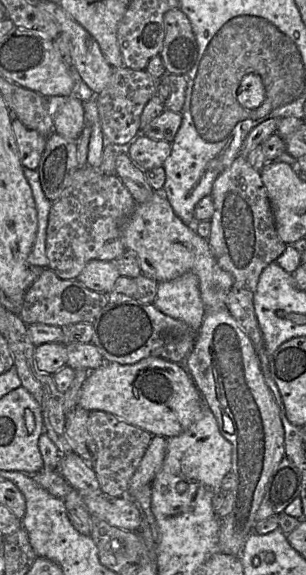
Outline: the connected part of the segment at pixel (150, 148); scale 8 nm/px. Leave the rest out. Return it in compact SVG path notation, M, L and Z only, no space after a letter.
M140 133L134 138L127 152L133 162L143 171L162 167L170 155L172 144L167 141L153 140Z

